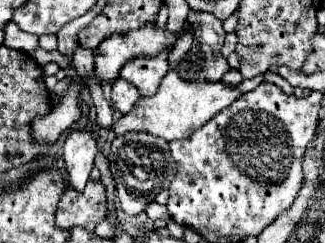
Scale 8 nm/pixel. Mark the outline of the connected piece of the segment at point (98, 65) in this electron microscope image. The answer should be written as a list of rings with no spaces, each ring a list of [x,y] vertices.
[[[149,24],[149,26],[143,26],[143,28],[139,28],[139,30],[129,32],[127,36],[111,36],[111,38],[107,38],[107,40],[101,42],[101,46],[95,50],[95,72],[97,72],[99,80],[101,80],[101,84],[109,82],[109,78],[111,78],[111,80],[117,78],[121,66],[123,66],[125,62],[129,62],[131,58],[143,56],[143,54],[145,54],[145,56],[159,54],[161,50],[167,50],[167,46],[173,44],[181,34],[183,34],[183,32],[179,32],[179,34],[167,34],[165,28],[157,28],[155,24]]]

